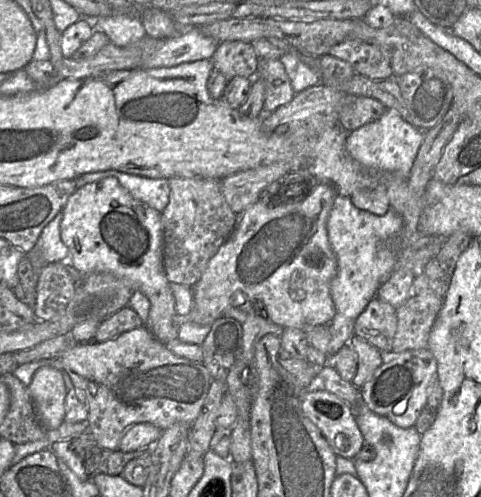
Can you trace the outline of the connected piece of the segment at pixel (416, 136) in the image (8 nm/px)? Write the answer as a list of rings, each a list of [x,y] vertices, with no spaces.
[[[386,109],[377,120],[348,133],[346,150],[365,169],[389,172],[407,178],[417,152],[423,142],[424,132],[411,125],[394,109]]]

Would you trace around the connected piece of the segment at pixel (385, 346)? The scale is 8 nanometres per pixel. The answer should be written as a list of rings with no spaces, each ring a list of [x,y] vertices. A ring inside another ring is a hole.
[[[377,297],[368,303],[354,325],[354,333],[371,343],[383,354],[391,352],[396,330],[396,308]]]

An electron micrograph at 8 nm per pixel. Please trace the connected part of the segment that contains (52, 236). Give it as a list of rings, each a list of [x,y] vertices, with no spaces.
[[[59,212],[54,218],[43,228],[36,244],[36,250],[41,253],[44,262],[66,262],[69,258],[69,250],[61,240],[60,223],[62,213]]]

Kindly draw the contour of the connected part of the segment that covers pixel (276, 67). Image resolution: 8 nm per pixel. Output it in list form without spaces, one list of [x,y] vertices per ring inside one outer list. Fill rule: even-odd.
[[[280,59],[259,60],[256,75],[265,82],[263,115],[274,112],[294,97],[295,92]]]

